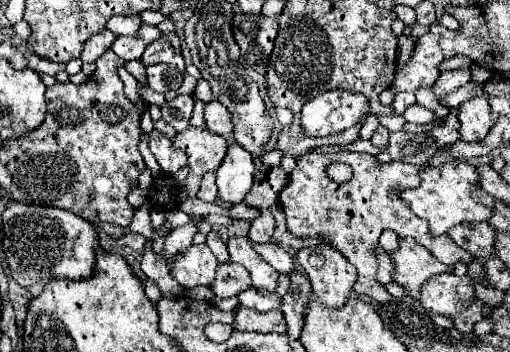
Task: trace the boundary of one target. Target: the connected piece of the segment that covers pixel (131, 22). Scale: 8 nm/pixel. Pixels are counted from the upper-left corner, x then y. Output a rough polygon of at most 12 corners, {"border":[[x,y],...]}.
{"border":[[114,16],[106,28],[118,36],[138,34],[138,16]]}

